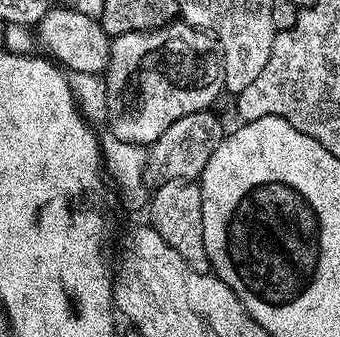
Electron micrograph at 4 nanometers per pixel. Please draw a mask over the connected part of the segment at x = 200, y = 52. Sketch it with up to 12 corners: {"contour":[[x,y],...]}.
{"contour":[[182,19],[114,38],[106,128],[147,147],[224,92]]}

